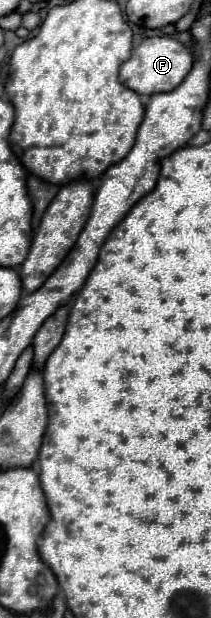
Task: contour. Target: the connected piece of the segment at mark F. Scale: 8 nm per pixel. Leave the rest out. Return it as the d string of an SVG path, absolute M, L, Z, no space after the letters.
M157 36L157 38L147 38L143 40L135 50L133 56L121 66L121 82L135 90L137 94L159 94L159 92L171 92L173 88L177 88L183 78L189 74L193 66L193 56L191 52L175 38L169 36Z

